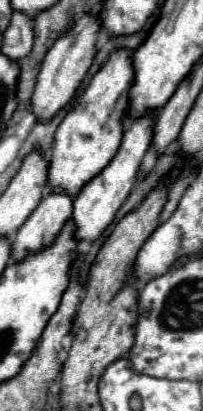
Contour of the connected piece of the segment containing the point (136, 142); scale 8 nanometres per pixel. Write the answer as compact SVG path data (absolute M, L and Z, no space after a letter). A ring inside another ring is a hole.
M150 111L148 115L140 117L138 121L130 121L124 129L122 145L120 145L116 157L108 163L108 167L102 173L98 173L90 183L86 183L84 189L78 193L78 197L74 199L72 221L76 225L76 229L74 229L74 239L76 241L96 241L96 239L100 239L102 233L106 231L106 227L114 221L116 211L120 209L120 205L130 195L130 189L136 181L136 173L140 169L142 157L150 149L152 133L154 133L152 131L154 121L156 121L156 111Z

